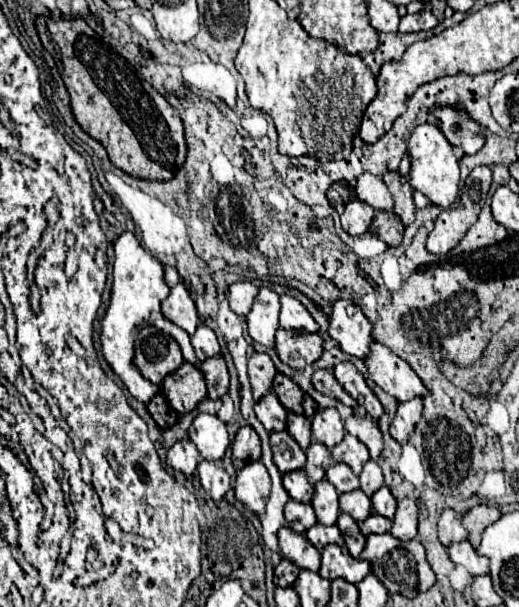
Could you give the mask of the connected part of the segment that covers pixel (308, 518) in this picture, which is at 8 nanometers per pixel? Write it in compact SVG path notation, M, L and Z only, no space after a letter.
M292 498L284 506L284 516L286 516L288 526L300 534L304 534L310 526L316 524L316 516L314 516L312 506L298 502L298 500L292 500Z

